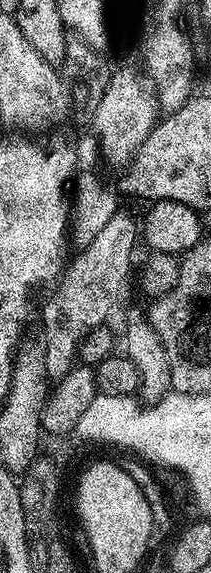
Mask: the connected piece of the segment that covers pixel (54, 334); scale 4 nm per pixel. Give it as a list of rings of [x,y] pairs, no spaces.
[[[119,213],[103,225],[98,237],[82,248],[74,260],[66,266],[64,273],[56,286],[57,290],[46,303],[41,321],[43,323],[43,341],[41,348],[44,353],[44,369],[51,381],[67,376],[71,368],[77,365],[81,343],[87,333],[93,328],[102,327],[124,303],[129,293],[129,273],[131,271],[131,257],[135,245],[135,237],[139,235],[139,227],[125,213]]]

